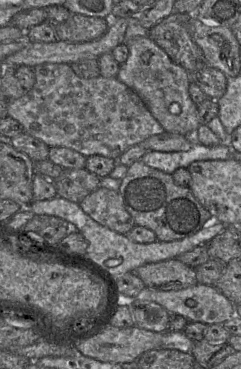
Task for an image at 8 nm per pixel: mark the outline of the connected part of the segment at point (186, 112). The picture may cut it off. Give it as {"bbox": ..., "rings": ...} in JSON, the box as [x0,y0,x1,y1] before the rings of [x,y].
{"bbox":[116,36,200,136],"rings":[[[136,36],[125,44],[129,50],[126,61],[119,66],[116,79],[133,90],[146,105],[153,117],[161,124],[166,132],[194,136],[200,126],[197,105],[192,101],[188,88],[190,73],[183,67],[175,64],[170,57],[149,37]]]}

